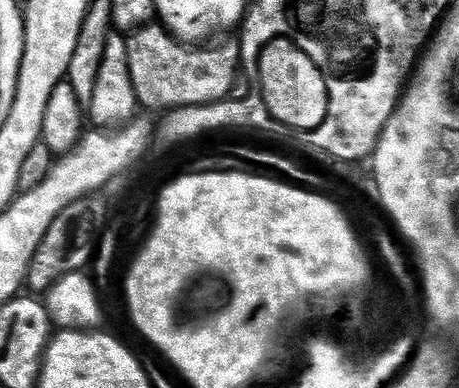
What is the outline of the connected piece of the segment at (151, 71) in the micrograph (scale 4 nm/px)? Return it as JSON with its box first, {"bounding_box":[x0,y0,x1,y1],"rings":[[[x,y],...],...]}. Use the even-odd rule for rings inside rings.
{"bounding_box":[126,24,240,112],"rings":[[[143,24],[138,26],[126,38],[128,48],[128,72],[132,72],[132,88],[136,88],[139,107],[150,110],[169,112],[182,109],[185,106],[211,106],[214,103],[225,102],[231,97],[230,89],[234,81],[240,78],[239,43],[232,40],[226,42],[219,50],[202,50],[206,48],[191,48],[175,38],[161,24]]]}

